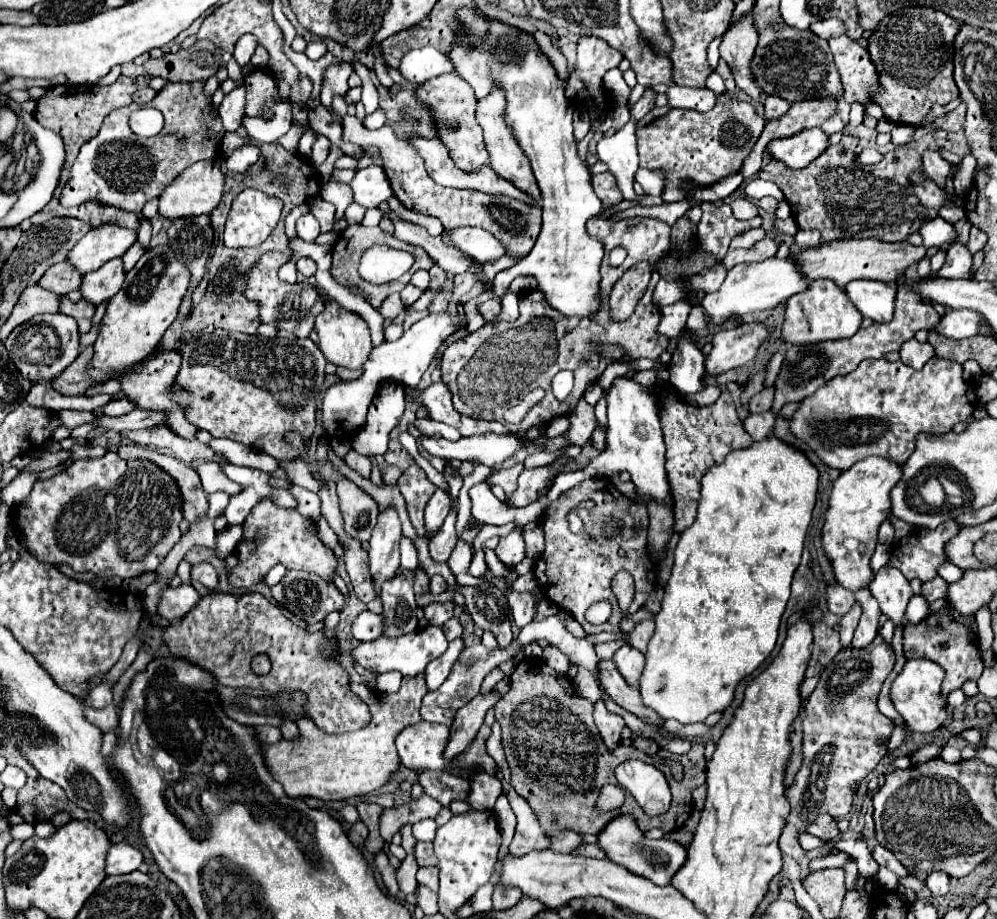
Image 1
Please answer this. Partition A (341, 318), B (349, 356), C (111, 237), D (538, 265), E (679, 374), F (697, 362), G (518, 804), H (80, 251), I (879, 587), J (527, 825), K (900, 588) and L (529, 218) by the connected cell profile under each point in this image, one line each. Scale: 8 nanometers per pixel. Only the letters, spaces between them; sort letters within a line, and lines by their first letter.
A B
C H
D
E F
G J
I K
L

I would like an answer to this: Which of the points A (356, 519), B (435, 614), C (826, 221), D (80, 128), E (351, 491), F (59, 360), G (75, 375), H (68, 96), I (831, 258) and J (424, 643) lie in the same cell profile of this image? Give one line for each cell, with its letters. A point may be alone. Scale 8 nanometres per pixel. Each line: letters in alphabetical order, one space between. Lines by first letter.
A E
B
C
D H
F
G
I
J

